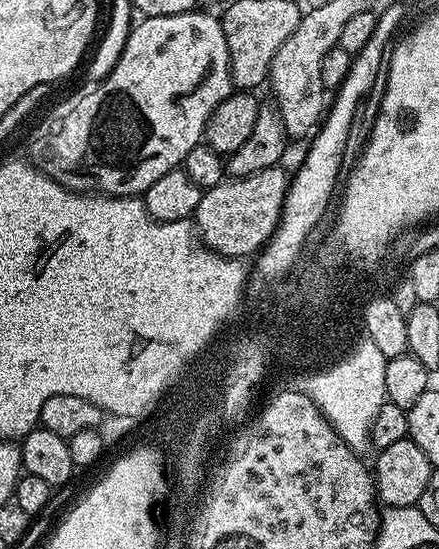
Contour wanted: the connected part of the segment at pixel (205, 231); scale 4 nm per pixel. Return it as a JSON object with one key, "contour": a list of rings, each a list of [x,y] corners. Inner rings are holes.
{"contour":[[[281,165],[252,172],[247,178],[230,178],[203,193],[192,219],[203,246],[226,258],[249,259],[257,255],[274,234],[282,215],[286,190],[290,186],[288,174]]]}

